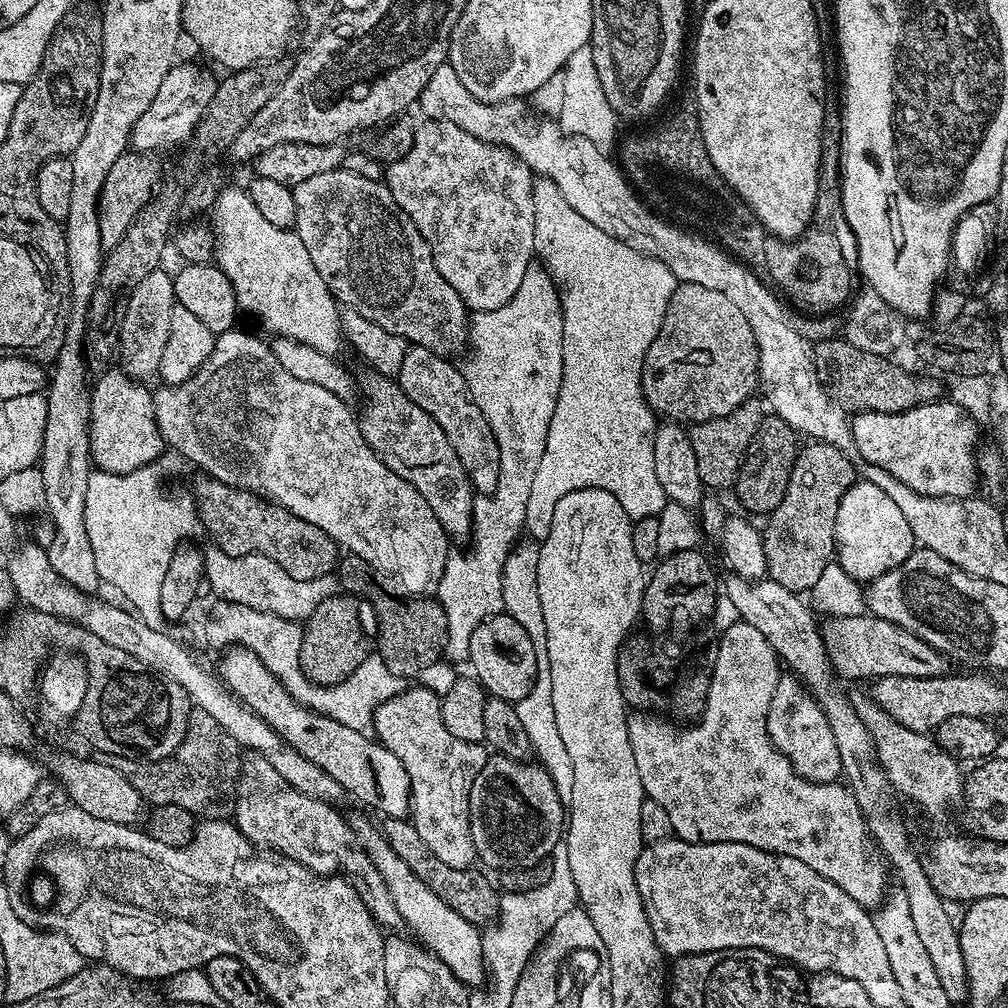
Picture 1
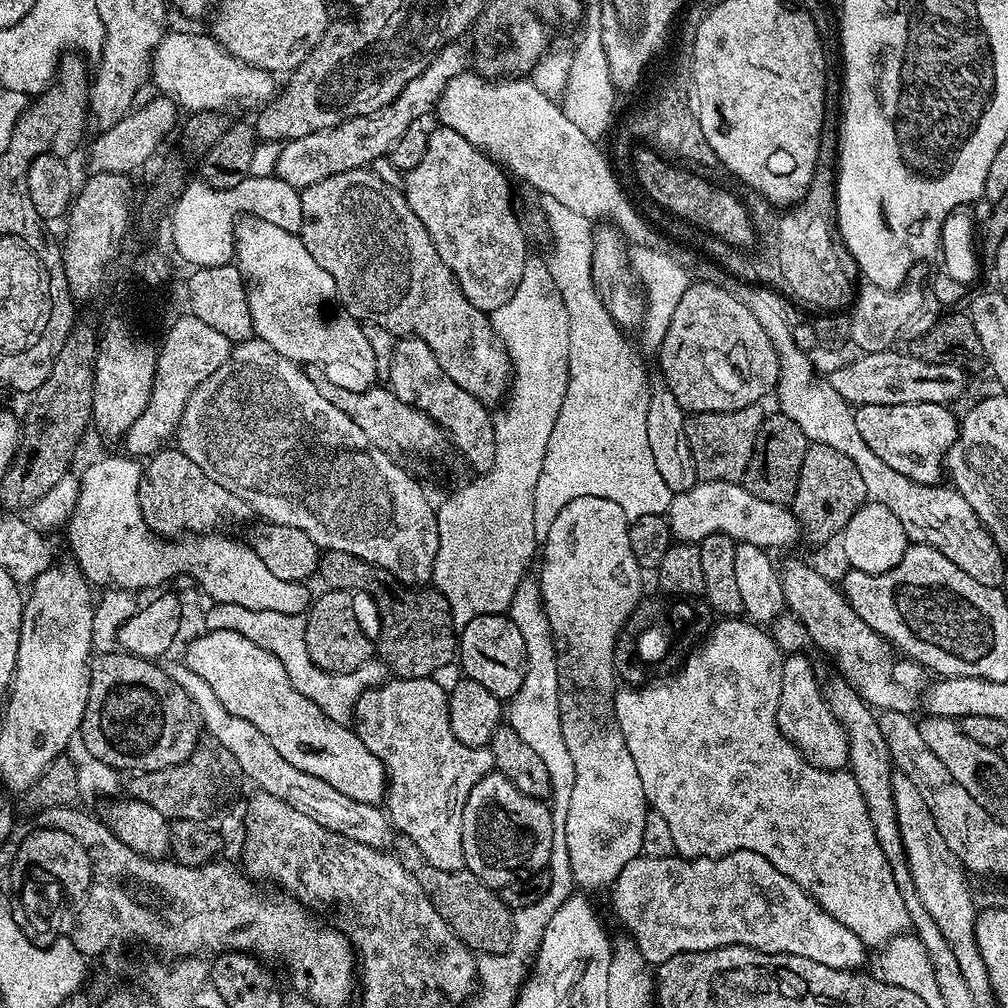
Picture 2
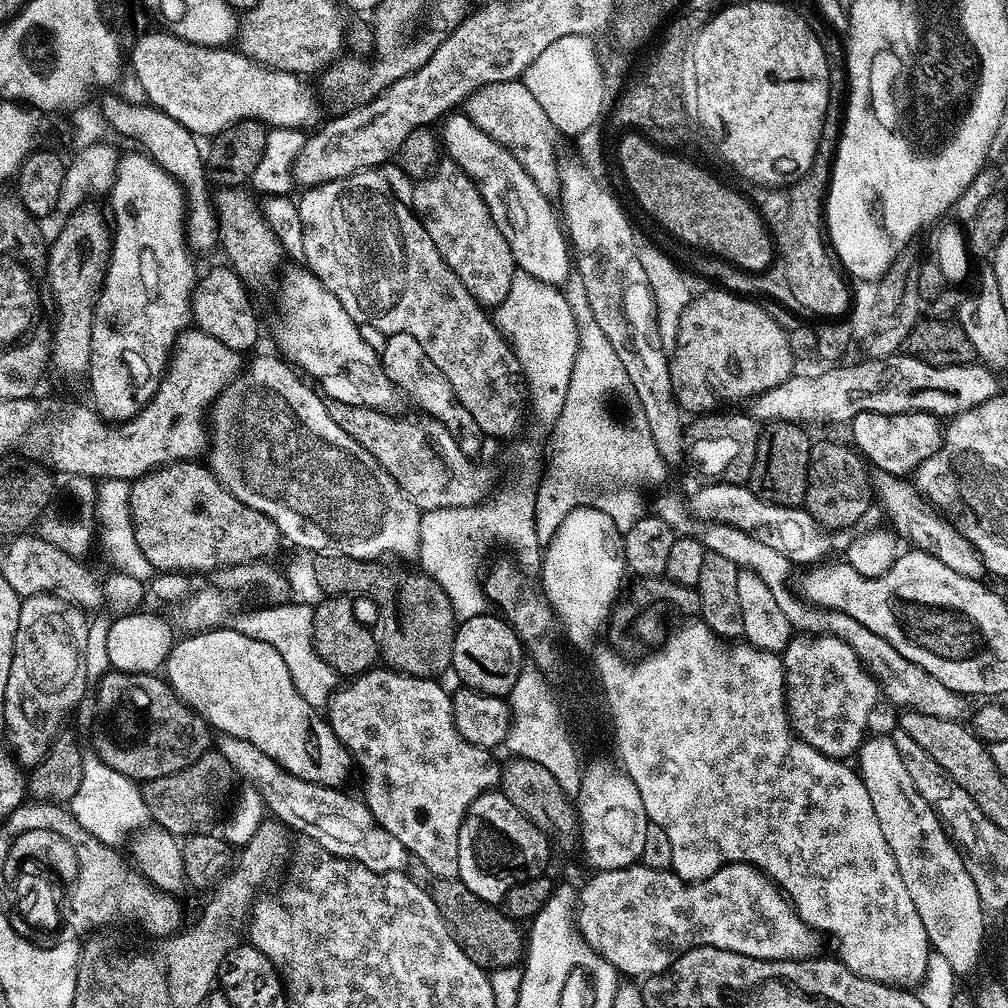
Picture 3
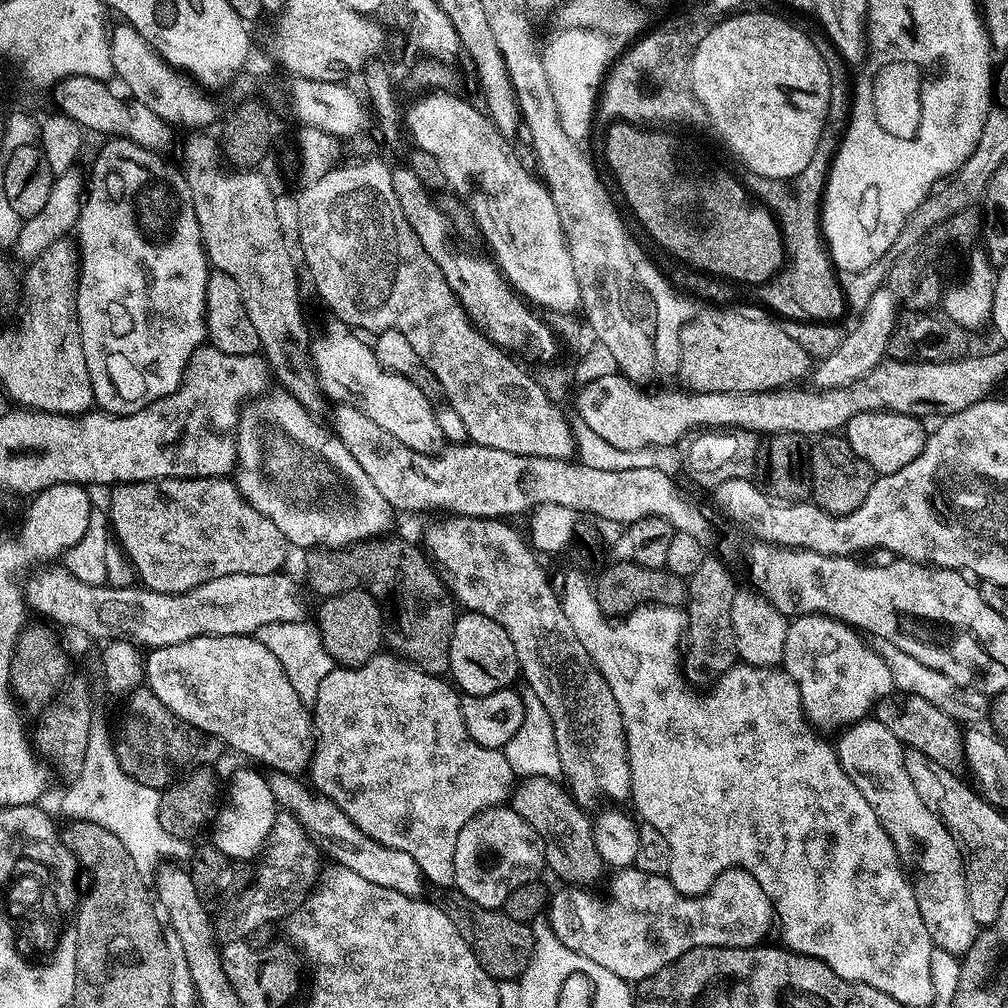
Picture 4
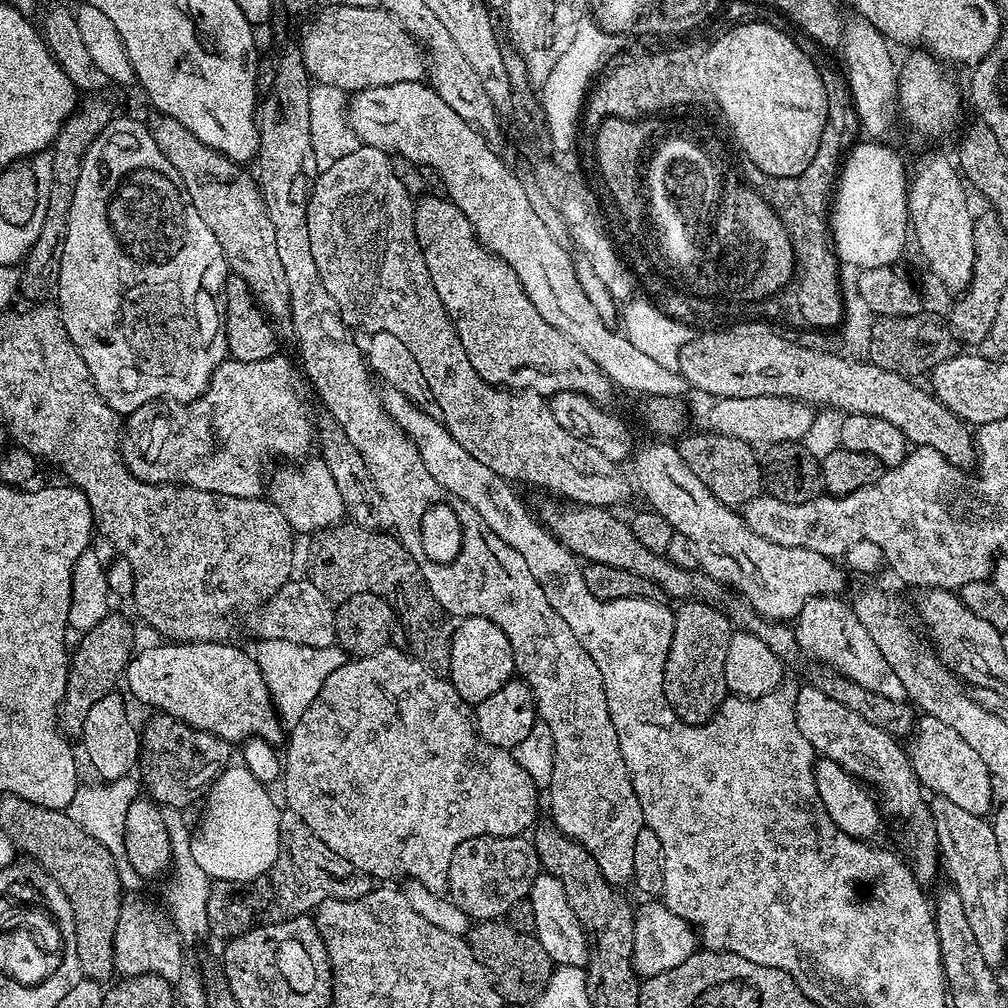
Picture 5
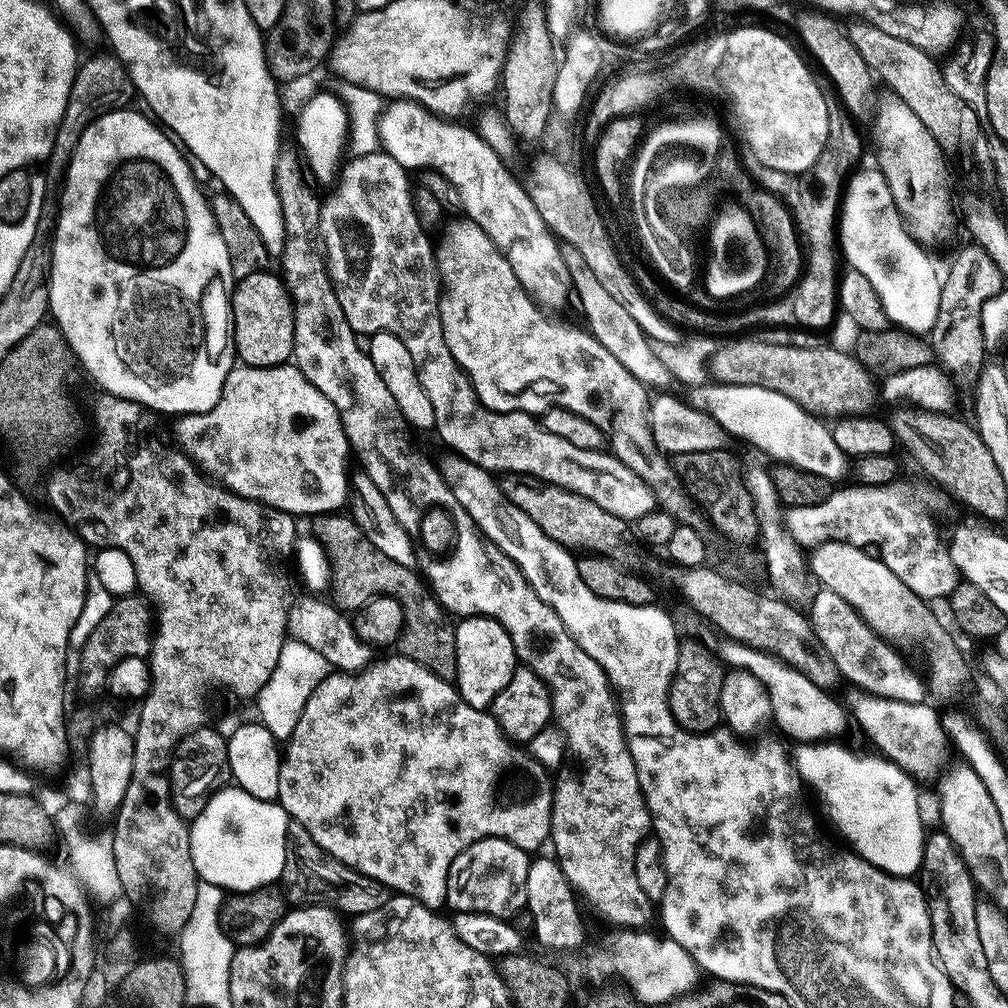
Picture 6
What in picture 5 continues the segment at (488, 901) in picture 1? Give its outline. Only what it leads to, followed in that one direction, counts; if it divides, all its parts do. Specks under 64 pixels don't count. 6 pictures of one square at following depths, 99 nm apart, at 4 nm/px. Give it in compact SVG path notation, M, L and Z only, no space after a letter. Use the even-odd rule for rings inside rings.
M503 919L481 920L469 927L466 939L474 958L478 958L481 966L488 971L505 1005L535 1005L542 990L546 990L554 967L550 954L542 950L535 934L518 934L518 930L511 928Z

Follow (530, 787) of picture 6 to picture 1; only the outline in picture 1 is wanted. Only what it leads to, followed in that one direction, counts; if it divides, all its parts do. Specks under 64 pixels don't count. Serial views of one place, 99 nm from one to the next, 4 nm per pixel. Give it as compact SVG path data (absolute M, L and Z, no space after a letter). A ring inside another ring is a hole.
M423 686L415 687L405 687L394 698L379 704L372 715L371 731L406 770L408 811L418 838L426 842L438 862L455 868L472 868L476 851L470 838L468 817L470 786L474 786L474 778L478 778L482 766L486 766L490 752L483 743L454 738L454 734L446 730L446 722L442 722L441 697Z

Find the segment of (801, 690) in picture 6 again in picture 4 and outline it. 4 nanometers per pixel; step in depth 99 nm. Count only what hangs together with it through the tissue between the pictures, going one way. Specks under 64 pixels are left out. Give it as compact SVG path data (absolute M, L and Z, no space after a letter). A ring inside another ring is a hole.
M867 716L845 727L842 736L835 743L836 754L840 765L846 770L847 776L862 796L878 820L883 823L883 828L890 834L894 842L895 850L900 856L900 863L910 873L912 889L918 902L918 910L922 914L922 922L926 924L926 930L930 934L935 947L948 950L955 954L963 954L968 951L974 942L978 925L974 922L974 914L970 914L970 898L968 887L964 877L964 858L960 845L950 834L945 824L936 812L930 810L917 793L905 764L905 747L901 740L896 738L890 730L878 722L875 717Z

